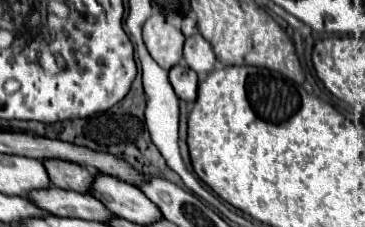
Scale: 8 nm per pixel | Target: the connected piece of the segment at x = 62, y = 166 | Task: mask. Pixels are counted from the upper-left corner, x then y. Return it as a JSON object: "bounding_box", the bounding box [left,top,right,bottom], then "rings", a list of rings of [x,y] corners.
{"bounding_box":[43,159,93,193],"rings":[[[43,159],[43,167],[49,175],[51,185],[61,189],[71,189],[77,193],[85,193],[93,183],[93,175],[73,161],[63,159]]]}

